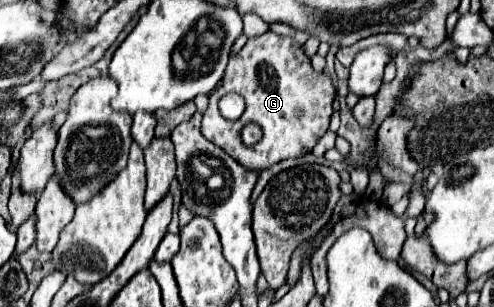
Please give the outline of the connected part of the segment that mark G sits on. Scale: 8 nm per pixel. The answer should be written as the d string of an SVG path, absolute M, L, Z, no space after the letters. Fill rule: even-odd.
M268 30L262 36L250 38L246 46L230 58L222 86L218 92L210 94L210 106L202 120L202 134L246 168L266 170L280 160L304 156L316 146L330 126L334 98L336 90L330 78L312 68L304 46ZM230 92L236 92L246 100L246 110L238 122L228 122L218 112L218 100ZM250 122L258 124L263 134L253 147L244 146L240 138L242 128Z

